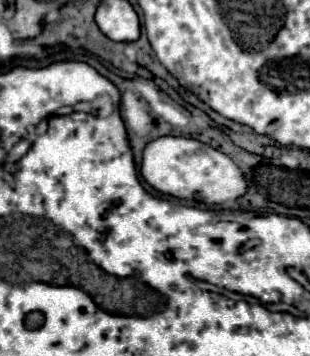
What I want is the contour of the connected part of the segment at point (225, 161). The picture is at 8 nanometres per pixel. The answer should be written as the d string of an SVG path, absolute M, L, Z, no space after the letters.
M159 137L151 141L143 151L141 165L143 179L157 191L173 195L177 199L199 201L203 205L219 205L225 201L237 201L247 193L247 181L241 169L221 151L195 139L185 137Z

